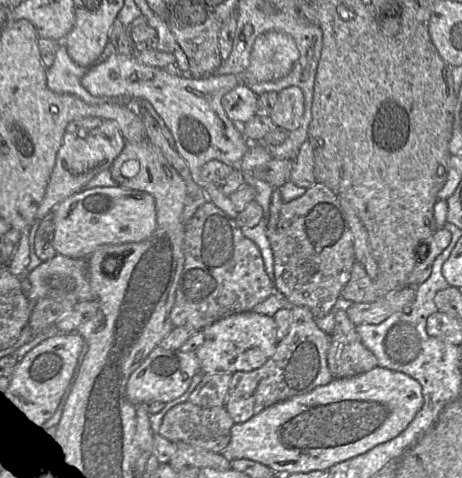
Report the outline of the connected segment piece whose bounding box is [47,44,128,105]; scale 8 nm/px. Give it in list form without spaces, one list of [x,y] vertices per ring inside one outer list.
[[[61,44],[57,49],[53,65],[47,69],[47,86],[55,93],[72,94],[91,105],[123,103],[123,100],[128,100],[128,98],[91,95],[81,84],[81,79],[89,68],[76,64],[69,56],[65,45]]]

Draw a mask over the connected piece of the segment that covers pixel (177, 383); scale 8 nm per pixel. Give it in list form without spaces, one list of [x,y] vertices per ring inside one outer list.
[[[157,346],[129,377],[127,397],[133,403],[158,401],[166,404],[182,396],[199,372],[200,364],[194,352],[165,350]]]

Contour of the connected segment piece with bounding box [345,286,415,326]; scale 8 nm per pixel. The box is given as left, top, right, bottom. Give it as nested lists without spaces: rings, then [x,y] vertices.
[[[404,287],[370,303],[353,303],[345,311],[355,325],[377,325],[395,312],[401,311],[415,299],[415,287]]]

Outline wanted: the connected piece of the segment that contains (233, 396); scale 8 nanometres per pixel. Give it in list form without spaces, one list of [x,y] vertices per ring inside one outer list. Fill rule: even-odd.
[[[291,306],[288,333],[277,343],[272,357],[256,370],[232,374],[225,407],[234,423],[244,423],[271,405],[330,383],[333,377],[327,364],[329,346],[330,336],[317,327],[311,311]]]

